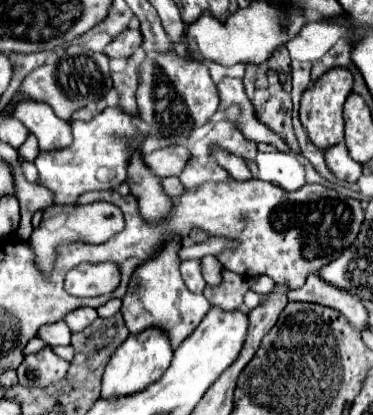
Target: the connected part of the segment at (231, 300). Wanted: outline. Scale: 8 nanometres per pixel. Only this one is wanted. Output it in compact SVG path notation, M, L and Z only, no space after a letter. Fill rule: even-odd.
M222 270L222 282L218 286L206 286L204 296L212 306L224 310L238 310L242 306L244 294L250 290L248 280L236 272Z

